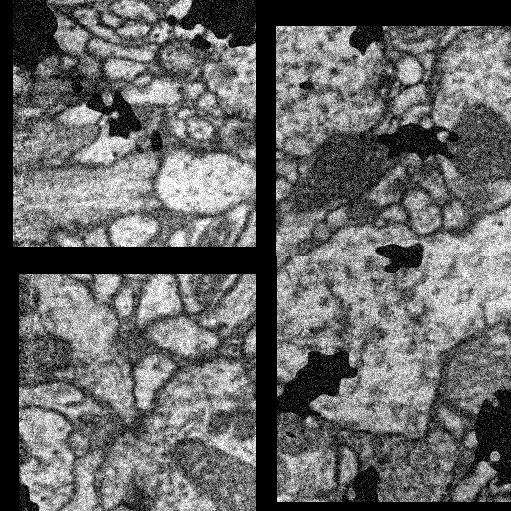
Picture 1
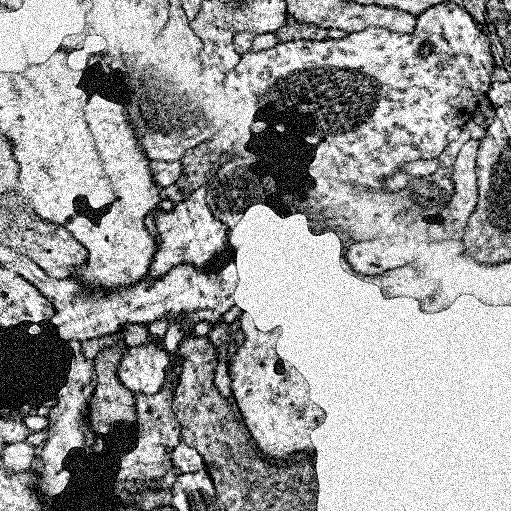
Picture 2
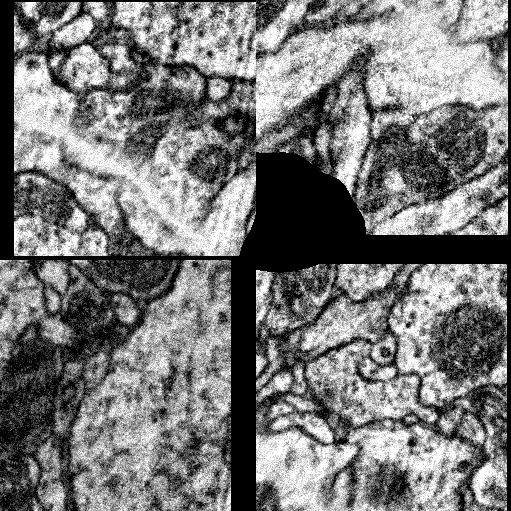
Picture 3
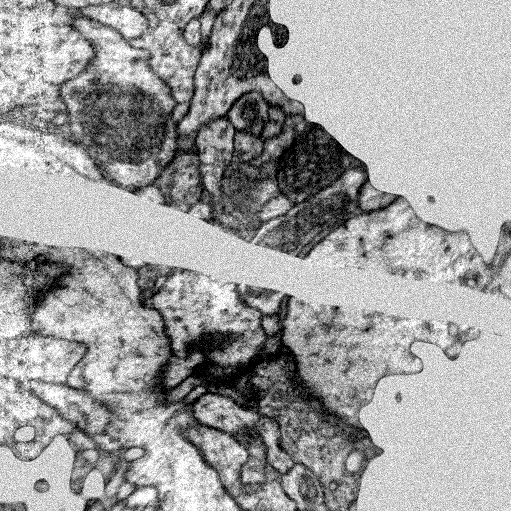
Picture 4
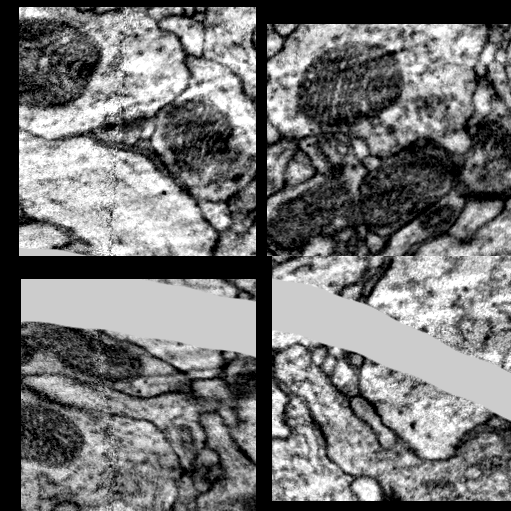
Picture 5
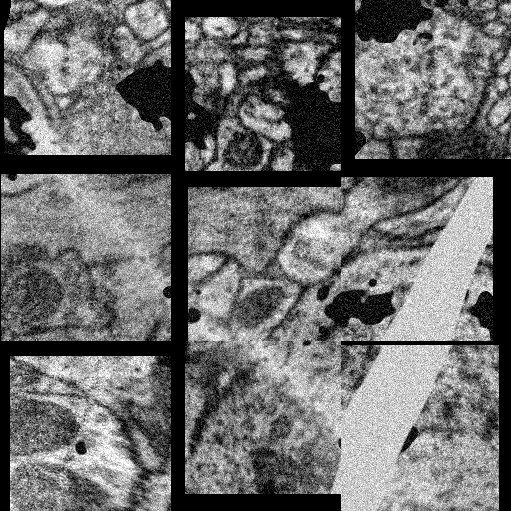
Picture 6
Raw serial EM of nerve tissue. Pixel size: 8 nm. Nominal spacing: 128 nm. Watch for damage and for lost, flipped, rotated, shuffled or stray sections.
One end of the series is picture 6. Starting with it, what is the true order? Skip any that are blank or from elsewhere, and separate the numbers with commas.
6, 1, 3, 5, 2, 4

